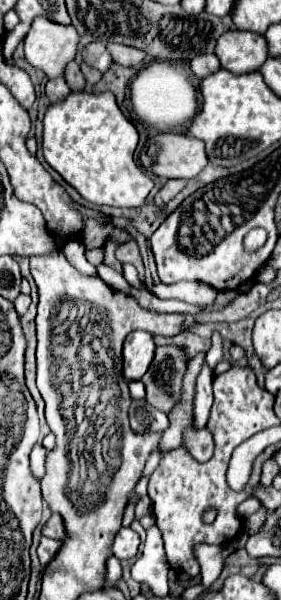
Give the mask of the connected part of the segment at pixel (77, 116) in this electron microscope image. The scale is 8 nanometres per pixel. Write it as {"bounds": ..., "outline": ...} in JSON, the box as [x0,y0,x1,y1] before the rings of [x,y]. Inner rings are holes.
{"bounds":[43,91,153,207],"outline":[[[79,91],[71,93],[67,99],[51,105],[43,121],[43,155],[45,161],[89,203],[93,205],[111,205],[111,207],[143,207],[149,191],[153,189],[151,177],[147,177],[135,163],[133,153],[137,149],[139,135],[135,125],[121,113],[115,103],[115,95]]]}

